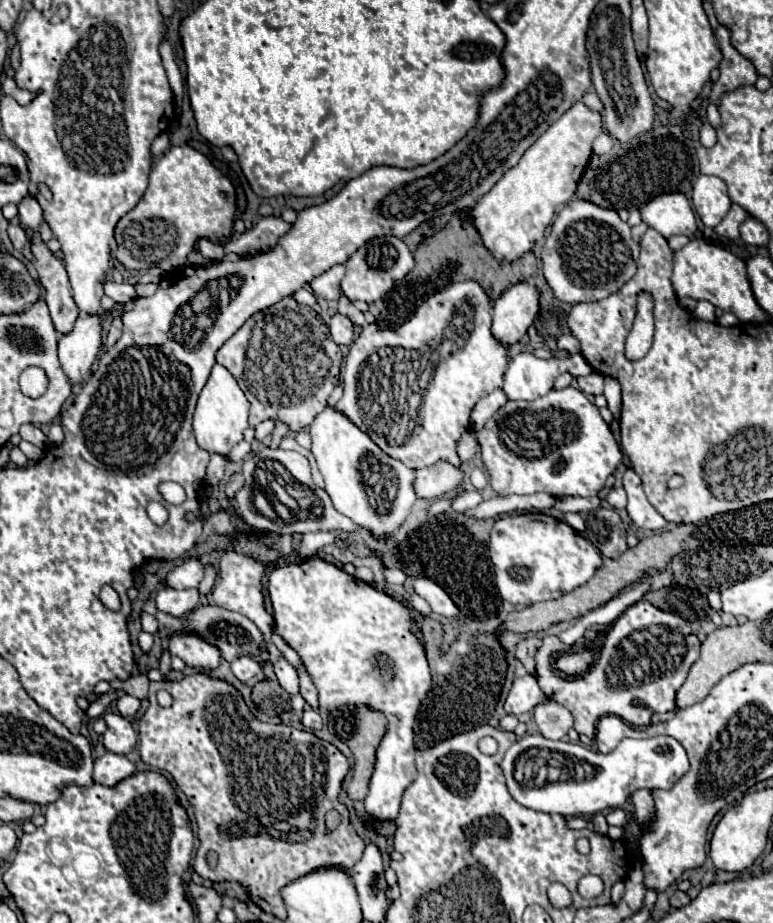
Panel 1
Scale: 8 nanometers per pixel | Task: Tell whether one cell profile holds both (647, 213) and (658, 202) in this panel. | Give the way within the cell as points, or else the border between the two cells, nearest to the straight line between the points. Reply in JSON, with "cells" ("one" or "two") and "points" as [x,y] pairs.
{"cells":"one","points":[[653,208]]}

